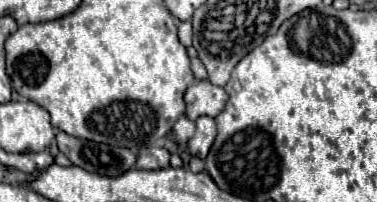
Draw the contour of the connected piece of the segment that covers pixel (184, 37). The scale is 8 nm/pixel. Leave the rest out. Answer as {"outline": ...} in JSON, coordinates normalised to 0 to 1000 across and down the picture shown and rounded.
{"outline":[[[477,104],[472,114],[472,193],[488,233],[509,223],[509,114],[504,104]]]}

